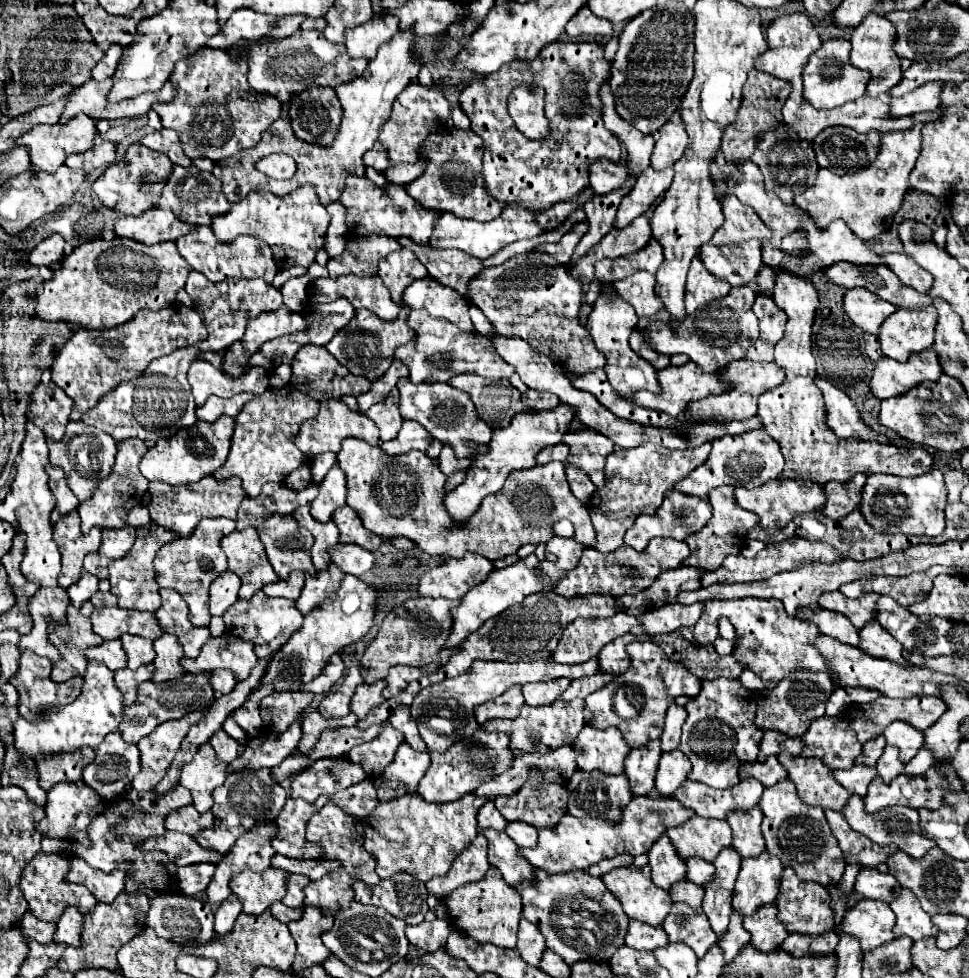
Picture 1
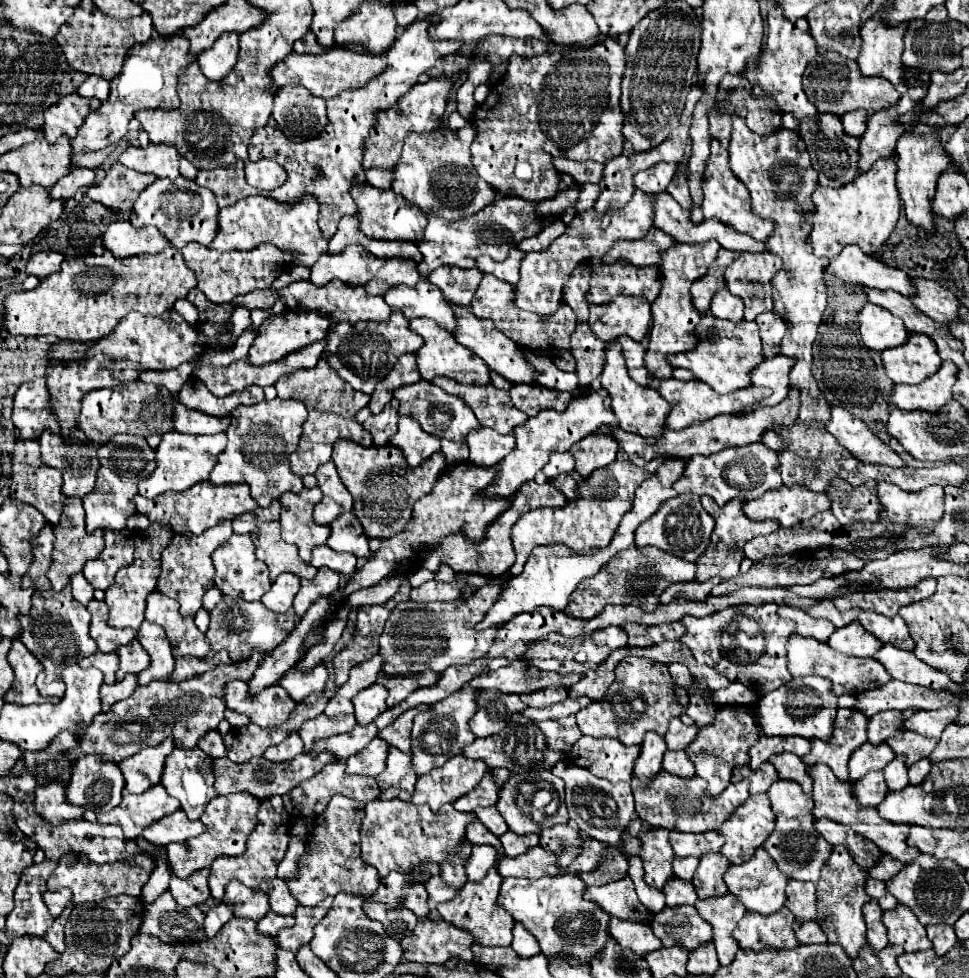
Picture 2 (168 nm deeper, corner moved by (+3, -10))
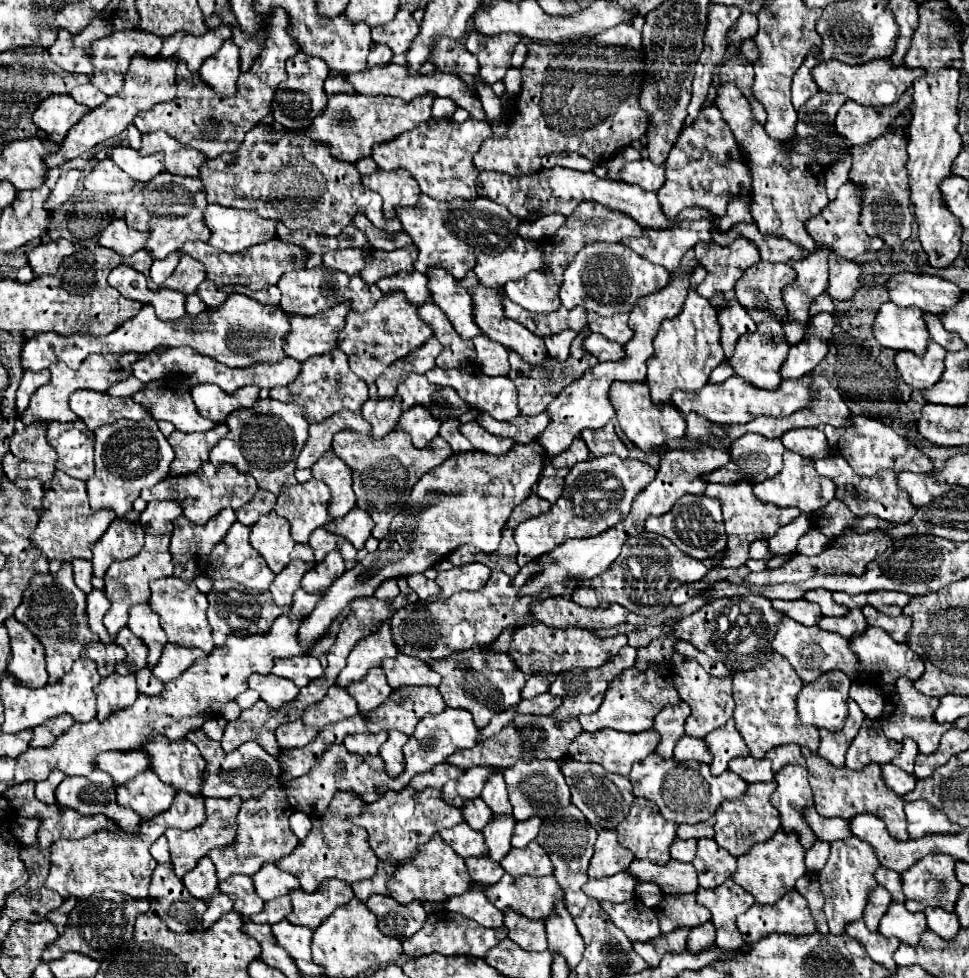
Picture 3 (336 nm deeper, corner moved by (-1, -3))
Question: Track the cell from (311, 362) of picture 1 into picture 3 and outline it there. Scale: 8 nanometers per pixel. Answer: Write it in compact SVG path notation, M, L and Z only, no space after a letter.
M331 350L325 354L311 356L307 362L303 362L303 372L285 388L277 386L271 390L271 398L277 398L281 402L295 402L305 408L305 418L309 422L319 422L335 412L347 408L347 410L359 410L365 400L369 400L369 388L367 384L355 376L347 366L347 356L341 350Z

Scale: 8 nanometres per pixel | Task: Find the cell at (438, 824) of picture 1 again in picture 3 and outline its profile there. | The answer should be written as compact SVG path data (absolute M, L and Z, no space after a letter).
M405 786L401 792L385 792L377 802L367 804L365 812L361 816L355 816L353 822L367 830L367 842L379 860L391 866L399 866L417 856L419 846L427 844L441 828L457 826L465 822L465 818L461 808L447 804L441 798L441 792L437 792L435 788L425 788L425 792L417 792L411 786Z

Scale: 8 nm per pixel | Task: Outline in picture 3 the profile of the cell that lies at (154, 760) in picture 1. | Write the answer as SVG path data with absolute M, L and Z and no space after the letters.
M127 750L127 752L103 752L97 758L97 768L103 772L109 772L117 784L127 784L137 774L151 768L149 754L145 750Z

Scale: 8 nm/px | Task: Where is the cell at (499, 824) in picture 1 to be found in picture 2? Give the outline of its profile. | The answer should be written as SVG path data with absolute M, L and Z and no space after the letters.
M481 807L481 811L475 811L475 815L485 823L485 827L491 831L491 833L495 833L497 837L501 837L509 827L507 827L507 823L505 823L505 819L501 817L501 813L495 809L495 807L487 807L487 809L483 809Z

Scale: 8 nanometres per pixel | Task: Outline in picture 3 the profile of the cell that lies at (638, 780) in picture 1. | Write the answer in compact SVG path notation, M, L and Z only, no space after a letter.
M681 702L681 704L677 704L677 706L673 706L673 708L665 708L663 712L659 712L657 716L655 716L655 724L653 724L653 728L659 732L659 736L661 736L661 740L659 740L659 744L657 744L657 748L655 748L655 752L661 756L661 758L665 758L665 760L669 760L669 758L673 758L673 746L675 746L675 742L685 734L683 732L683 724L685 724L685 718L689 716L689 706L685 704L685 702Z

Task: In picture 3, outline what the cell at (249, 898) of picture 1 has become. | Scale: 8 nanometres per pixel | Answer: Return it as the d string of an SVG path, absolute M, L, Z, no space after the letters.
M231 876L229 880L219 882L219 890L223 894L235 896L233 908L245 918L249 918L249 916L253 916L265 908L265 902L257 896L253 880L249 876Z

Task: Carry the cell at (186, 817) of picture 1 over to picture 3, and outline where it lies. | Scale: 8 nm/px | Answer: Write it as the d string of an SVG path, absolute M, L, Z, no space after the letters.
M177 792L171 808L155 816L153 820L140 820L140 828L136 834L127 832L99 832L81 840L59 840L51 846L51 868L45 886L59 892L63 898L87 898L95 892L103 892L107 888L119 890L131 898L147 898L151 874L157 866L155 858L150 854L150 847L165 834L167 828L185 828L193 830L205 822L203 796L193 800L193 796L185 796L185 792Z

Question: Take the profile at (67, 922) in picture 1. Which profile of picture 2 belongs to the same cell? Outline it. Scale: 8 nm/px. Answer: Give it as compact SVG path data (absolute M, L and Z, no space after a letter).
M67 907L67 909L55 919L55 923L49 927L49 931L45 933L47 943L49 943L55 951L59 951L59 953L65 951L65 943L63 943L63 927L65 927L65 923L67 923L69 913L71 913L71 907Z

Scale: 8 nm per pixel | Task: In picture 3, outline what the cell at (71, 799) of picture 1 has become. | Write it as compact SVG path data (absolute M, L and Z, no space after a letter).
M51 772L47 780L39 782L39 784L35 786L35 796L37 796L37 800L41 800L43 804L57 804L55 790L57 790L57 786L61 784L63 778L65 778L63 772Z

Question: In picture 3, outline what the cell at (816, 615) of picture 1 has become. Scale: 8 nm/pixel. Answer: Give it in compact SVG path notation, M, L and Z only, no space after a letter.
M799 598L799 600L773 600L773 606L779 610L779 612L785 612L785 616L797 620L799 624L805 624L805 626L815 626L819 620L821 620L821 608L805 598Z

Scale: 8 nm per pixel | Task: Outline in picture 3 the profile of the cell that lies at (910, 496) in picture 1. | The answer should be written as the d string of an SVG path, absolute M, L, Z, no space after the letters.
M899 472L897 484L901 490L909 494L913 506L925 506L931 500L949 492L949 484L937 484L929 474L913 474L913 472Z

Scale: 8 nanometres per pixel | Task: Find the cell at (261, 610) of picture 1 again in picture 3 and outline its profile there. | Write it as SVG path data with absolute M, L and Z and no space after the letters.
M215 580L213 582L213 590L207 594L207 600L209 600L209 610L207 610L207 620L209 620L209 626L211 626L211 632L213 632L213 642L217 646L223 646L225 640L235 634L235 636L251 636L251 634L265 634L269 632L271 628L271 622L275 618L279 618L281 614L287 614L287 608L279 608L275 604L271 604L269 600L269 594L257 594L257 590L247 590L245 586L233 582L233 580Z

